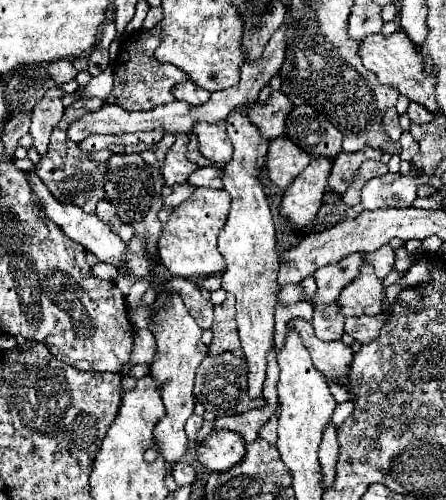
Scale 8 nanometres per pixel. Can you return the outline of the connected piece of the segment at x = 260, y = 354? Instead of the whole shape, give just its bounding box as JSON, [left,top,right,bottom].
[218,105,280,399]

